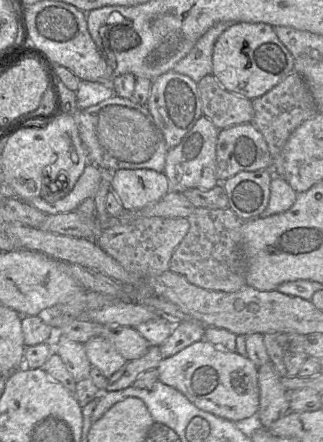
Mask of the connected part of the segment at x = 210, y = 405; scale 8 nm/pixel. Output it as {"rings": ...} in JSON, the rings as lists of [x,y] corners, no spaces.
{"rings":[[[202,339],[163,359],[157,370],[160,382],[180,391],[197,408],[243,426],[255,422],[260,406],[258,368],[247,356]]]}

